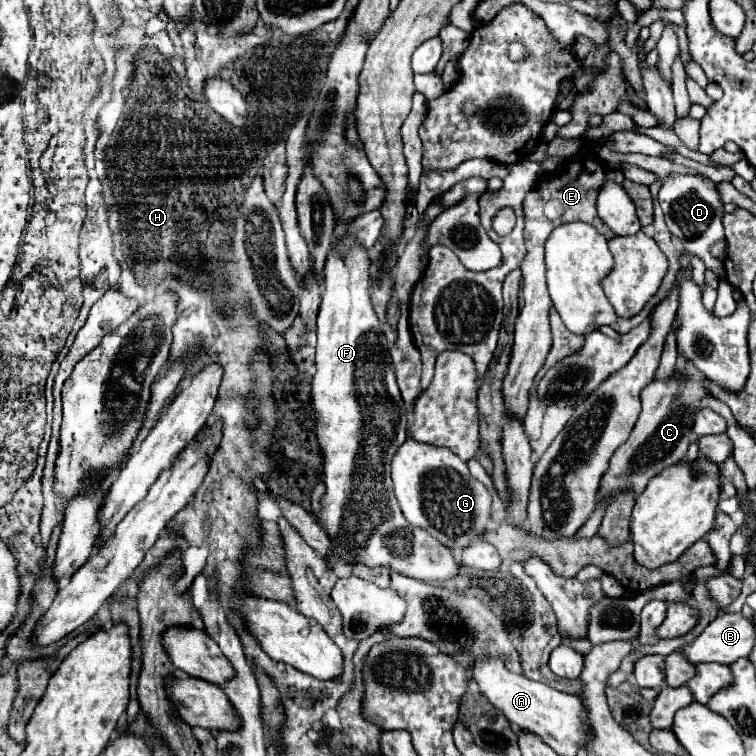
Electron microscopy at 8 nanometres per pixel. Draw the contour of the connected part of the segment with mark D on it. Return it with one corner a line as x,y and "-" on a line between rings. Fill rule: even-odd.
669,175
663,185
661,185
661,191
659,191
659,205
665,213
665,223
669,227
669,231
681,239
683,247
691,253
691,255
697,255
699,259
705,261
707,265
707,257
709,257
709,247
719,241
719,239
725,239
723,235
723,225
721,225
721,217
723,217
723,201
715,189
715,185
709,181
709,179
703,179
699,175

